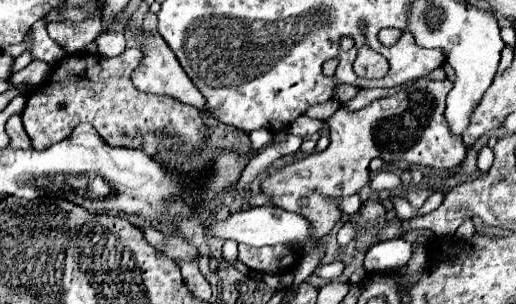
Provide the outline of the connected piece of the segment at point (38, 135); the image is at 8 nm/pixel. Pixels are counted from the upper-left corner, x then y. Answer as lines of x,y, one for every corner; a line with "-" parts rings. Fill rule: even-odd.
127,48
117,58
99,54
71,54
53,66
49,78
41,88
33,88
25,110
21,112
25,132
29,134
33,148
43,150
65,140
73,128
81,122
95,126
99,136
109,146
143,150
149,156
173,150
185,154
189,150
201,150
207,142
207,128
197,108
181,104
175,98
151,96
139,92
131,84
131,72
141,60
139,48
-
65,104
65,108
59,108

